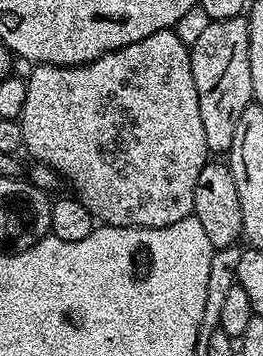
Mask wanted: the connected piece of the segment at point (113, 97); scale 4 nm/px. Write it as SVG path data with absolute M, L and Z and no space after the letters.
M164 29L155 35L147 35L147 39L139 39L139 43L131 43L127 47L112 49L99 59L89 61L85 65L39 65L34 64L27 73L27 99L23 103L23 111L19 118L23 127L23 149L33 156L34 162L47 165L57 172L58 178L70 185L72 196L87 207L90 215L102 225L115 227L139 227L140 229L158 229L171 223L179 223L190 216L195 199L195 183L199 179L199 171L210 160L207 138L203 131L203 119L199 116L199 91L195 91L195 75L191 75L190 46L181 42L181 37L173 29Z

